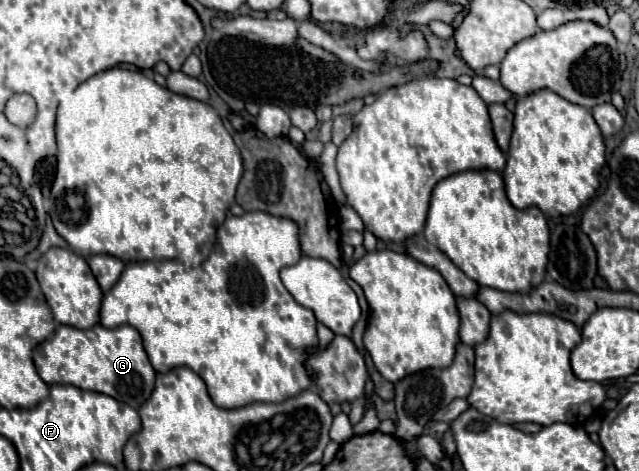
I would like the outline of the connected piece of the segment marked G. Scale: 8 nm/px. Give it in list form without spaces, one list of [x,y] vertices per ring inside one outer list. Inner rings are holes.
[[[57,325],[55,333],[35,347],[33,361],[39,377],[47,385],[65,383],[87,391],[97,391],[127,403],[133,409],[139,409],[141,403],[149,399],[149,391],[153,391],[155,369],[151,367],[141,345],[139,331],[131,325],[119,325],[115,329],[107,329],[103,325],[95,325],[91,329]]]

